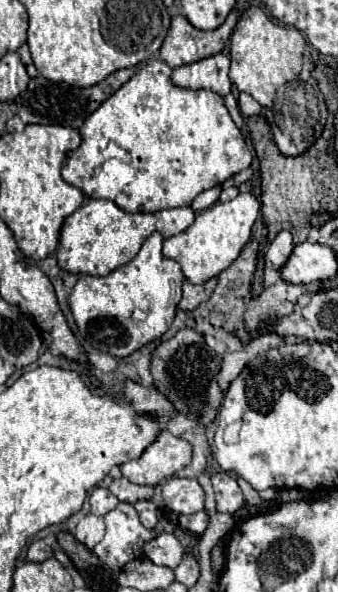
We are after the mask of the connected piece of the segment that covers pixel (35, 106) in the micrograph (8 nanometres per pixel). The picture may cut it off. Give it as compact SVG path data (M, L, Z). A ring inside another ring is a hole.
M119 71L109 75L103 83L87 87L87 89L79 89L79 87L71 87L67 83L55 83L49 81L45 77L35 77L29 81L27 91L23 91L17 99L17 115L21 117L23 123L47 123L47 125L65 125L65 127L73 127L79 129L85 121L85 117L89 117L89 111L95 111L109 95L113 95L119 89Z

